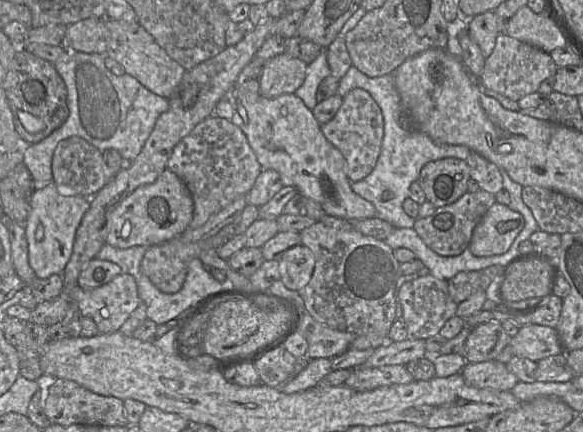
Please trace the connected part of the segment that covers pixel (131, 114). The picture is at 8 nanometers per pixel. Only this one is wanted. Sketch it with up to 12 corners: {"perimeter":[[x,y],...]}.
{"perimeter":[[67,50],[61,127],[25,149],[34,181],[53,183],[60,141],[84,139],[134,161],[169,109],[101,54]]}

